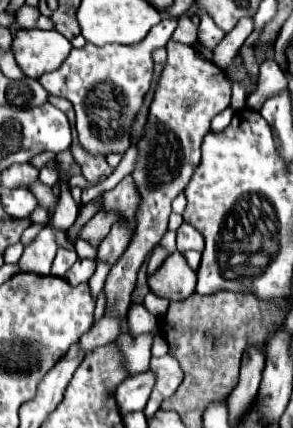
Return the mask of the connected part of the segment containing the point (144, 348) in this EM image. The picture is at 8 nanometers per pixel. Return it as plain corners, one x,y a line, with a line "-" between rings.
120,334
116,344
124,354
126,360
126,368
130,374
138,374
138,372
146,372
150,366
150,346
152,340
156,338
154,334
142,334
142,336
130,336
130,334

